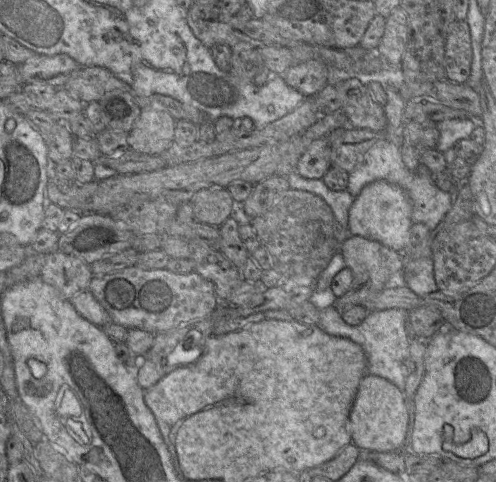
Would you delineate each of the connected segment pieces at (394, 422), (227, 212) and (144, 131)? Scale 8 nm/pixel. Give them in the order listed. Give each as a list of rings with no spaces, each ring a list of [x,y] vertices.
[[[366,372],[359,382],[348,422],[351,440],[361,451],[400,451],[409,426],[404,393],[389,380]]]
[[[211,186],[197,191],[189,203],[200,223],[220,227],[232,214],[234,200],[226,188]]]
[[[152,102],[141,109],[128,133],[129,147],[148,155],[161,154],[173,142],[175,122],[160,102]]]

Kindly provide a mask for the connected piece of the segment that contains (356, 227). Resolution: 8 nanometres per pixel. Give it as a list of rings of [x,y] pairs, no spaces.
[[[386,181],[366,185],[349,209],[348,231],[351,236],[371,238],[396,252],[402,252],[407,247],[412,225],[409,197],[400,187]]]

